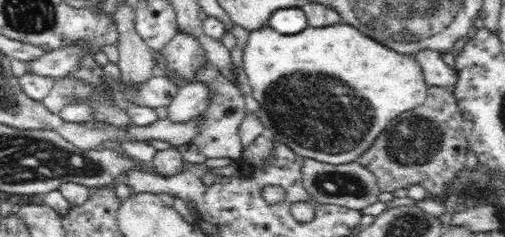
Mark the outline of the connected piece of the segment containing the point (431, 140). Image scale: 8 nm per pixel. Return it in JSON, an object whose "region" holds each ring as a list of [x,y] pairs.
{"region":[[[429,87],[425,102],[393,119],[356,161],[374,174],[384,195],[391,195],[397,188],[422,184],[430,196],[439,199],[456,173],[466,166],[467,145],[462,114],[452,89]]]}

